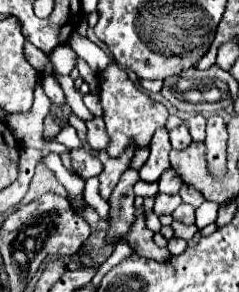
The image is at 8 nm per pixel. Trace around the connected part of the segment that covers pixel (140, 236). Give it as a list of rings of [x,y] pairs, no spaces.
[[[138,213],[138,217],[136,217],[136,221],[134,221],[134,225],[132,225],[126,241],[130,243],[130,247],[132,247],[136,253],[140,253],[140,255],[144,255],[144,257],[152,257],[152,259],[158,259],[158,261],[168,259],[168,257],[170,257],[170,251],[168,251],[168,249],[160,249],[160,247],[152,241],[152,235],[154,235],[154,233],[146,227],[146,217],[144,217],[144,213]]]

